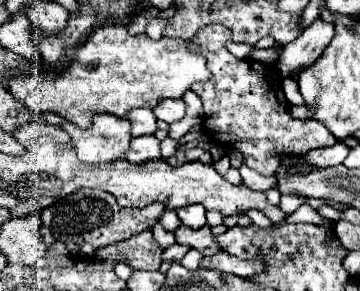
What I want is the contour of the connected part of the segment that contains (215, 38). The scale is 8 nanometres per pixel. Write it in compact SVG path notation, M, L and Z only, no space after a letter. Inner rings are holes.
M207 25L199 29L195 35L195 51L207 57L207 69L213 73L213 81L207 83L195 83L191 85L191 91L195 91L203 101L203 127L205 131L217 139L217 143L225 147L239 149L245 155L245 165L261 175L273 175L277 171L277 157L281 153L309 153L313 149L333 146L337 140L330 131L321 123L313 119L295 119L289 115L289 103L285 101L283 89L281 89L281 77L275 69L275 65L261 65L253 59L237 59L233 57L225 43L231 39L232 34L227 27L221 25Z

